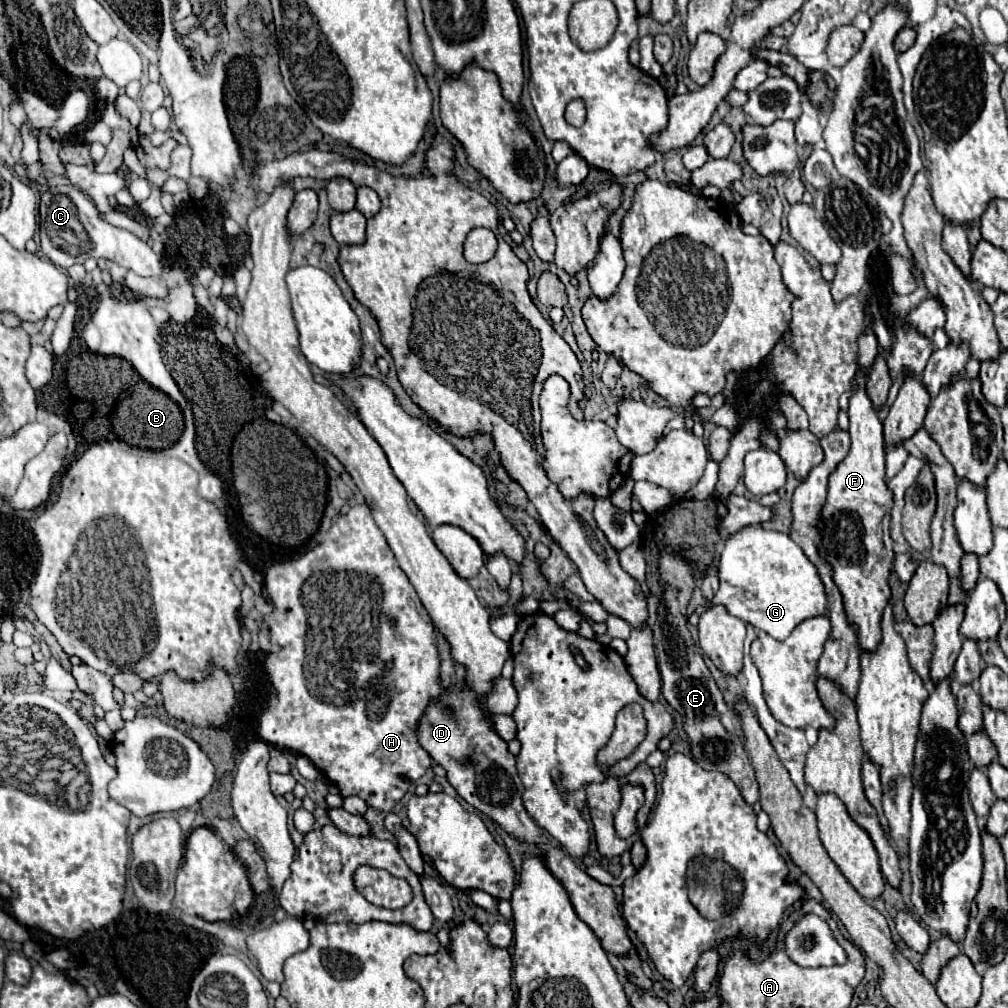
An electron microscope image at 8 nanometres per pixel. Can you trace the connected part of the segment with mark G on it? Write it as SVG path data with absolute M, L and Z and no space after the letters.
M758 525L730 535L720 549L718 577L718 593L706 605L695 610L698 615L722 603L734 617L778 641L784 641L804 619L828 613L828 597L816 565L786 533L780 531L762 529Z

